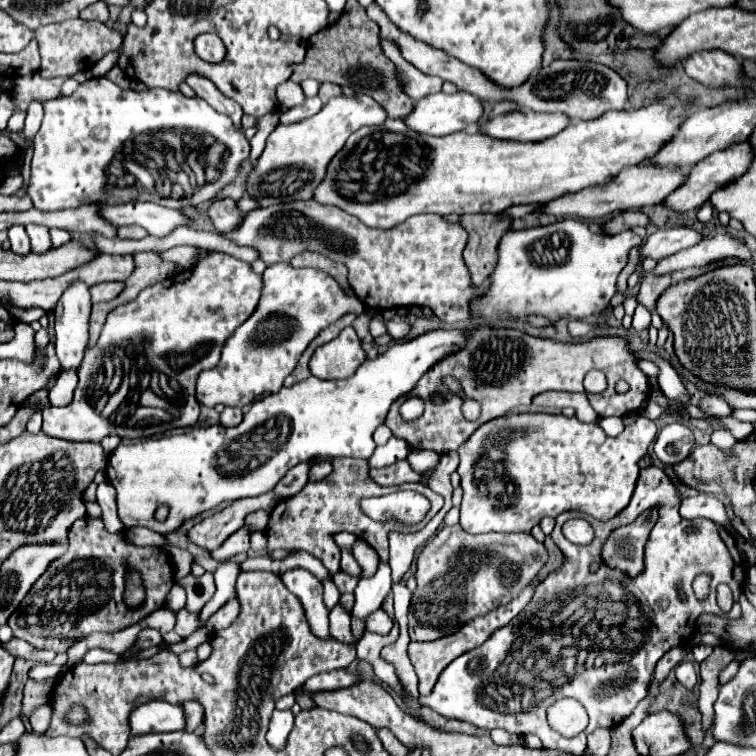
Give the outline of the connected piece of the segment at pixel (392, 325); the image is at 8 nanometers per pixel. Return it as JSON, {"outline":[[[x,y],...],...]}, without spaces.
{"outline":[[[394,318],[384,320],[384,324],[388,328],[388,336],[394,338],[394,340],[402,340],[408,334],[408,330],[410,330],[410,324],[408,322],[396,322]]]}

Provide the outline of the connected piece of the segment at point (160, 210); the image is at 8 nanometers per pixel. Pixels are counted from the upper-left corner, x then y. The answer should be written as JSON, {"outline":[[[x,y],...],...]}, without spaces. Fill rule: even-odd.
{"outline":[[[128,202],[122,206],[100,204],[100,214],[114,226],[138,224],[146,228],[148,234],[158,236],[158,238],[166,238],[178,226],[190,224],[188,216],[184,216],[182,212],[164,208],[160,204],[152,204],[152,202]]]}

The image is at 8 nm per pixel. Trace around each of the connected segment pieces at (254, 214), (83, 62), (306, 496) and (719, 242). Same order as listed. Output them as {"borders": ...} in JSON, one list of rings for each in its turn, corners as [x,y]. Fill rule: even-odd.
{"borders":[[[[300,200],[252,210],[234,232],[222,236],[240,246],[256,248],[266,264],[290,262],[306,250],[316,250],[330,260],[342,262],[348,266],[352,290],[370,308],[428,306],[442,322],[456,324],[472,320],[472,300],[486,292],[484,286],[472,284],[462,260],[462,250],[468,240],[466,230],[460,224],[446,222],[438,214],[410,216],[390,230],[376,230],[340,208],[324,206],[316,200]],[[306,222],[314,226],[312,236],[306,234],[310,230]]],[[[74,18],[74,20],[60,22],[60,24],[48,24],[44,28],[38,28],[34,38],[40,44],[40,56],[42,56],[40,74],[46,78],[54,78],[54,76],[66,78],[80,70],[86,70],[92,64],[96,64],[104,54],[118,50],[124,40],[124,36],[116,28],[108,28],[102,22],[82,20],[82,18]]],[[[334,458],[332,474],[322,482],[308,482],[296,496],[282,500],[270,514],[267,534],[267,550],[278,549],[306,550],[314,554],[326,570],[334,576],[338,572],[338,548],[334,544],[334,534],[348,530],[362,536],[362,540],[370,542],[382,560],[388,560],[388,532],[399,530],[402,524],[390,519],[388,522],[374,522],[360,510],[358,502],[362,496],[384,496],[396,487],[382,487],[374,484],[368,474],[366,460],[354,458]]],[[[718,234],[714,238],[704,238],[694,248],[688,248],[688,250],[682,250],[682,252],[676,252],[672,256],[658,260],[654,274],[670,274],[674,272],[674,268],[692,268],[692,266],[700,268],[700,266],[708,266],[724,258],[750,260],[752,254],[742,240],[730,238],[728,234]]]]}

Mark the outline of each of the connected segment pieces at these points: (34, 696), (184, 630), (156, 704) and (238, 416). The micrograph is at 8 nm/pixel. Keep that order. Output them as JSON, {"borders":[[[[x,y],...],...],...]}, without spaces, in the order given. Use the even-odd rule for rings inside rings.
{"borders":[[[[28,680],[26,682],[26,688],[24,688],[24,700],[22,700],[22,714],[24,718],[30,718],[30,714],[42,706],[42,704],[48,704],[50,702],[50,692],[52,692],[52,684],[54,680],[48,680],[44,684],[38,684],[38,682],[32,682]]],[[[182,608],[178,612],[178,622],[176,622],[176,632],[178,636],[182,638],[188,638],[192,632],[196,632],[198,628],[202,626],[202,620],[200,620],[200,614],[189,612],[185,608]]],[[[152,700],[138,706],[130,714],[132,734],[150,734],[150,732],[174,732],[184,730],[186,714],[182,706],[174,706],[162,700]]],[[[228,406],[228,408],[224,408],[224,412],[220,414],[220,424],[224,424],[224,426],[236,426],[236,424],[242,422],[242,416],[244,416],[244,412],[242,412],[240,408]]]]}

